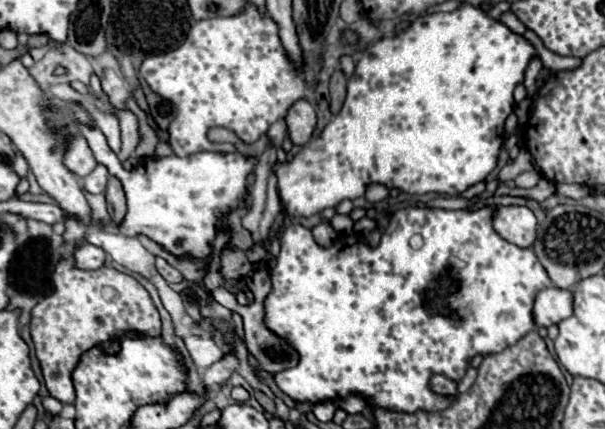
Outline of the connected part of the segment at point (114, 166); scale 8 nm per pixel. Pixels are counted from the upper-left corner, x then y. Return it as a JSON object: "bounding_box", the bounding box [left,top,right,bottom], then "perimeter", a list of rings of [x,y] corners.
{"bounding_box":[79,126,257,258],"perimeter":[[[79,126],[79,130],[87,138],[95,160],[123,180],[127,194],[127,214],[123,222],[103,224],[101,228],[107,232],[119,232],[125,236],[145,234],[171,254],[191,254],[195,258],[203,258],[209,254],[215,238],[215,220],[227,216],[229,210],[245,202],[245,178],[253,170],[257,162],[255,158],[245,158],[239,152],[199,152],[185,158],[173,154],[165,158],[149,158],[139,162],[133,170],[125,170],[115,152],[107,146],[107,140],[99,128]]]}

